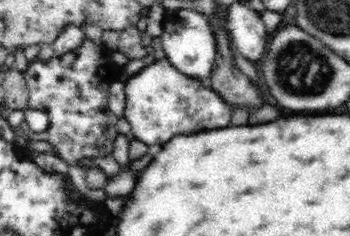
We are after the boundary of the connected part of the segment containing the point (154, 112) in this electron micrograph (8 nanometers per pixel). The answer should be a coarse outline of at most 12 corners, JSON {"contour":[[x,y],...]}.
{"contour":[[166,57],[129,76],[130,137],[154,148],[234,112]]}

